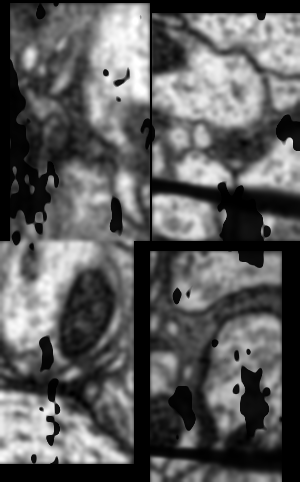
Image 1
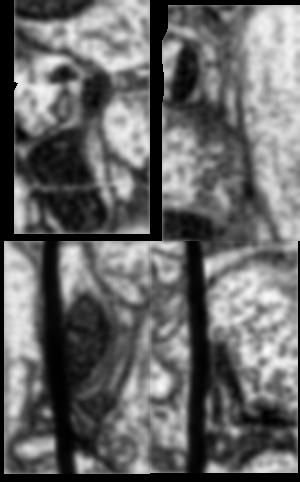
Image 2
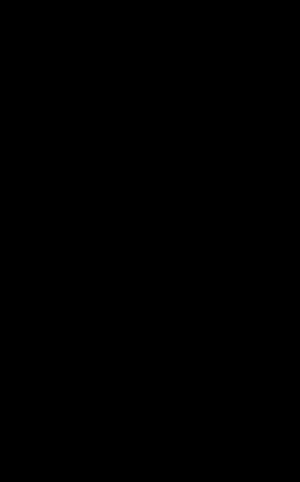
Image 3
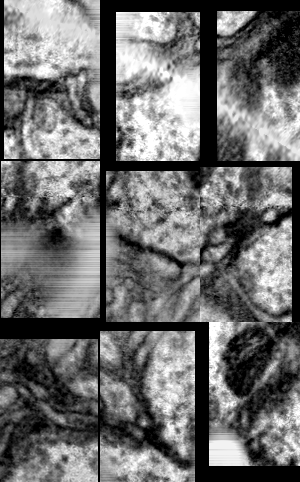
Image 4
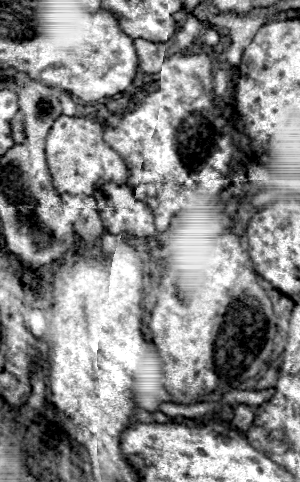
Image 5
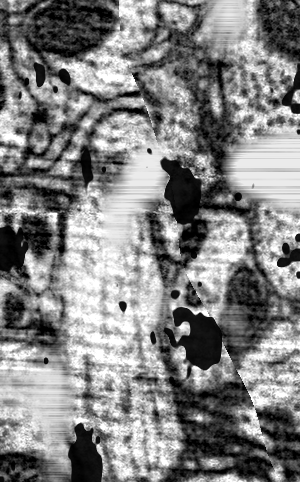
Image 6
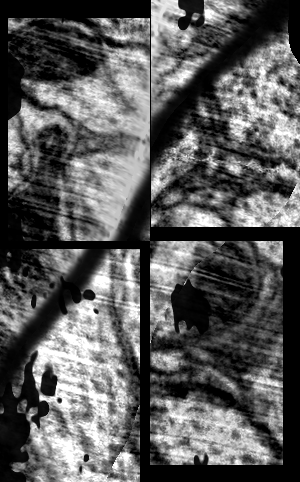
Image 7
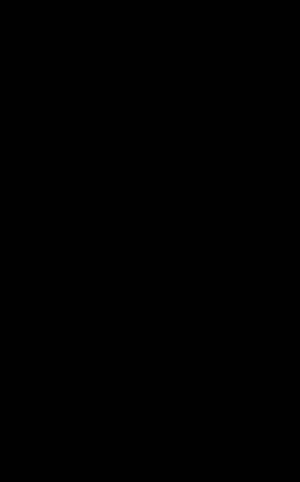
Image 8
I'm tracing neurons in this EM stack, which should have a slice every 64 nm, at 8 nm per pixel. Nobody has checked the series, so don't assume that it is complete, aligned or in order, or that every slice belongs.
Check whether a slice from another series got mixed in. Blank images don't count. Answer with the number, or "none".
none

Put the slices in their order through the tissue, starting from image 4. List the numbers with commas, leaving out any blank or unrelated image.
4, 1, 5, 2, 7, 6

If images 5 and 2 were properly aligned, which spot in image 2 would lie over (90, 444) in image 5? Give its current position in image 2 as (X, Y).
(288, 192)

